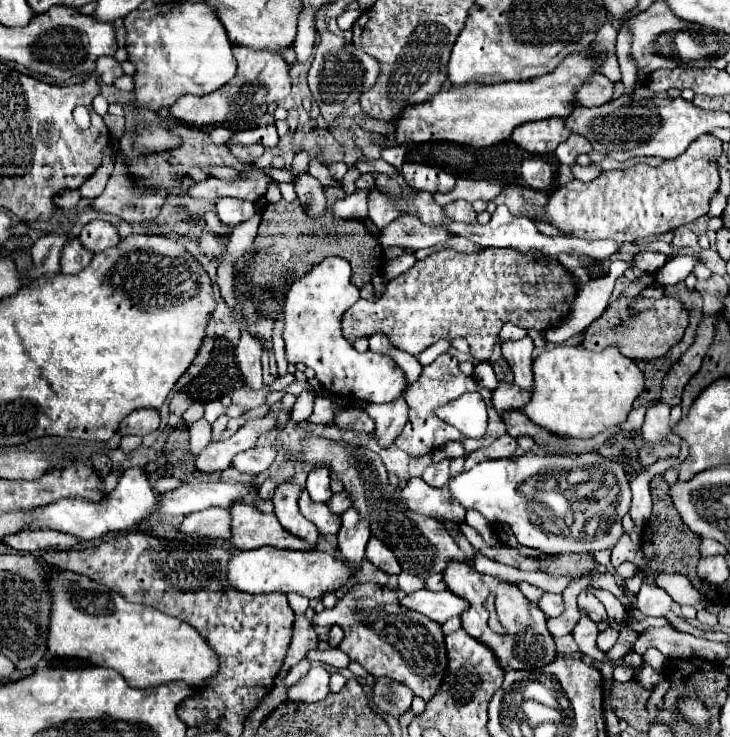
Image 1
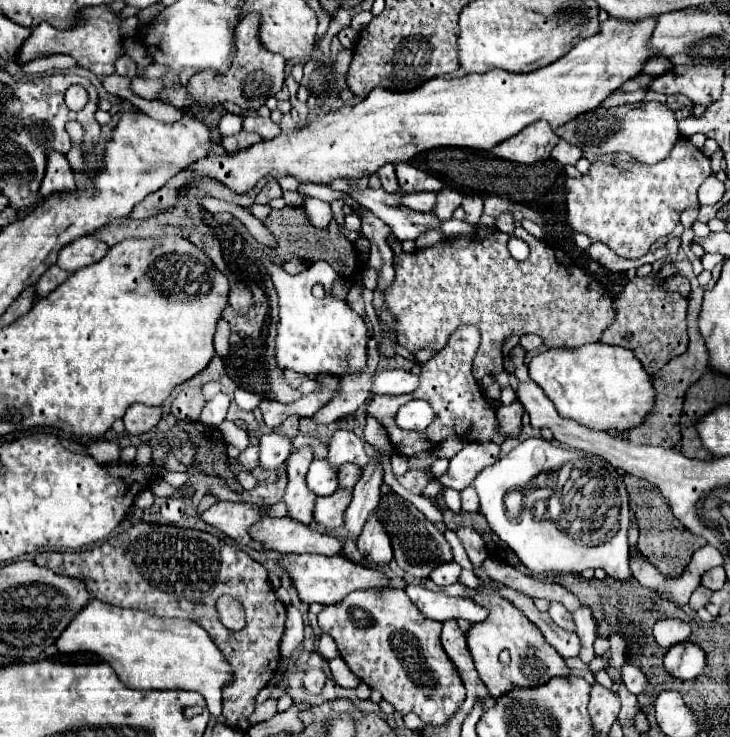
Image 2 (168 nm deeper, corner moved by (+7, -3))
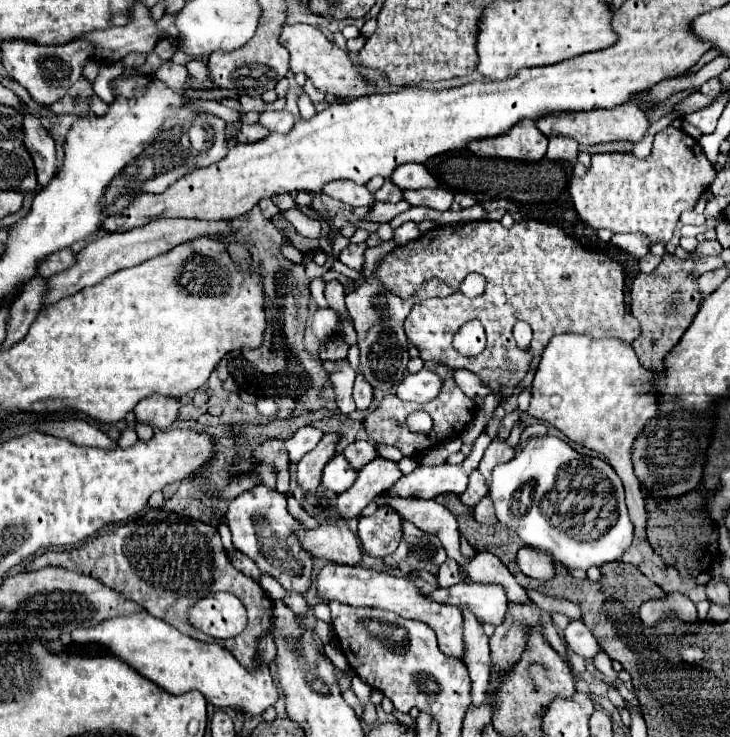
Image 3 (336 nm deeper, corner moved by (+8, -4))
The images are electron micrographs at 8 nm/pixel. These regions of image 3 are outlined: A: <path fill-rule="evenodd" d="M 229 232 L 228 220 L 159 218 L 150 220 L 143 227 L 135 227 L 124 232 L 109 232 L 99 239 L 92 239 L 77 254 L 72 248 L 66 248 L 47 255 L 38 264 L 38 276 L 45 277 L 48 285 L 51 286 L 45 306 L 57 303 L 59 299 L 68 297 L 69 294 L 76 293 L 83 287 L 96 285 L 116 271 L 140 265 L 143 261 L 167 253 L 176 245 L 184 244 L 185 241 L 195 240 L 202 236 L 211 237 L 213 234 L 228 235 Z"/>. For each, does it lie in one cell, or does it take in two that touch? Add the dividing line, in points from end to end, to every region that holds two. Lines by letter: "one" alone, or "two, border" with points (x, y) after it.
A: two, border (76, 254), (75, 262), (70, 268), (47, 279)

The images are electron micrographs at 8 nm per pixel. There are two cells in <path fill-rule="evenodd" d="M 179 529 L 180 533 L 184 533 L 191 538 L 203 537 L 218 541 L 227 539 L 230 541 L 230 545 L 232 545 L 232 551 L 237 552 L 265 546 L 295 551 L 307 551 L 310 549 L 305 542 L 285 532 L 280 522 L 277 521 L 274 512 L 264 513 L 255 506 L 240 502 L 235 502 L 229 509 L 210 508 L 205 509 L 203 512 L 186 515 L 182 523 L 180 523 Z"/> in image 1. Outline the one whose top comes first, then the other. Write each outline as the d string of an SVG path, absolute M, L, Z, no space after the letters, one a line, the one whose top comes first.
M235 502L229 507L229 539L232 551L270 546L276 549L307 551L309 545L285 532L274 512L264 513L257 507Z
M210 508L203 512L186 515L180 523L179 531L189 537L212 540L229 539L229 509Z

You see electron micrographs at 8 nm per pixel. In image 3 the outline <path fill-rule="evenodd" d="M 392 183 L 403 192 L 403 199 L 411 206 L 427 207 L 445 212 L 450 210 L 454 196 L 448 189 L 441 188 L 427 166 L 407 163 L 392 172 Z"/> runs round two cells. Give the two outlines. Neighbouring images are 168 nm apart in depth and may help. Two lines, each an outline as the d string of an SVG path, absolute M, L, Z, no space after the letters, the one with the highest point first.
M407 163L396 167L392 172L392 183L400 190L435 189L439 184L436 178L429 172L427 166L421 163Z
M418 189L403 191L403 199L408 201L411 206L427 207L429 209L445 212L450 210L454 196L448 189Z

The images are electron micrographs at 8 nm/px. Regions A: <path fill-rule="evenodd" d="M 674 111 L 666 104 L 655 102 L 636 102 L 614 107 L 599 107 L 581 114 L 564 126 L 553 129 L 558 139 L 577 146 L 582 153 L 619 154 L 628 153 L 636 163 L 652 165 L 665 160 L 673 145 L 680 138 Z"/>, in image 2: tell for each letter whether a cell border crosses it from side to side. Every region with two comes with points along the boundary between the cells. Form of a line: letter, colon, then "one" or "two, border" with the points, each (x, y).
A: one

